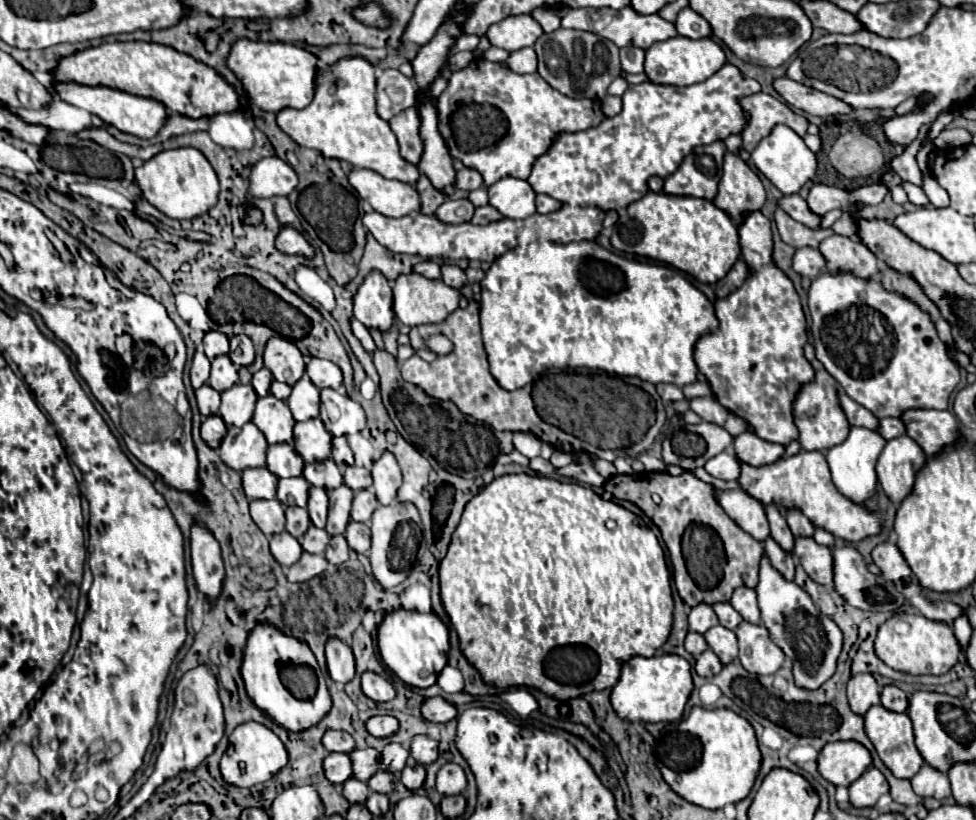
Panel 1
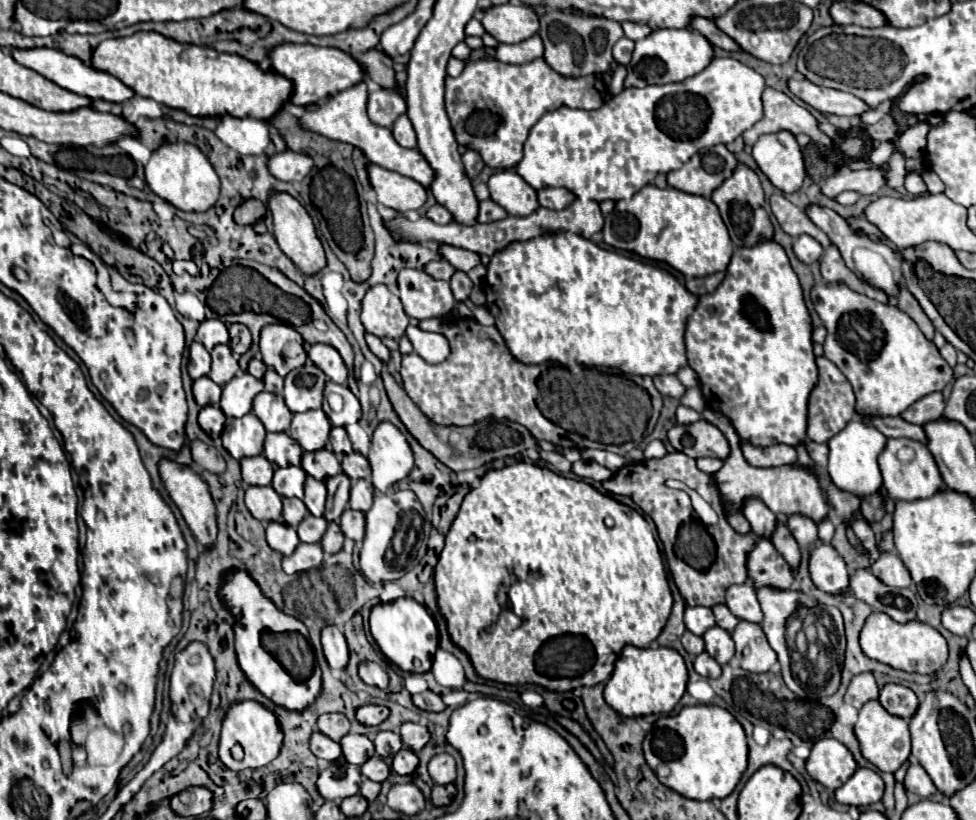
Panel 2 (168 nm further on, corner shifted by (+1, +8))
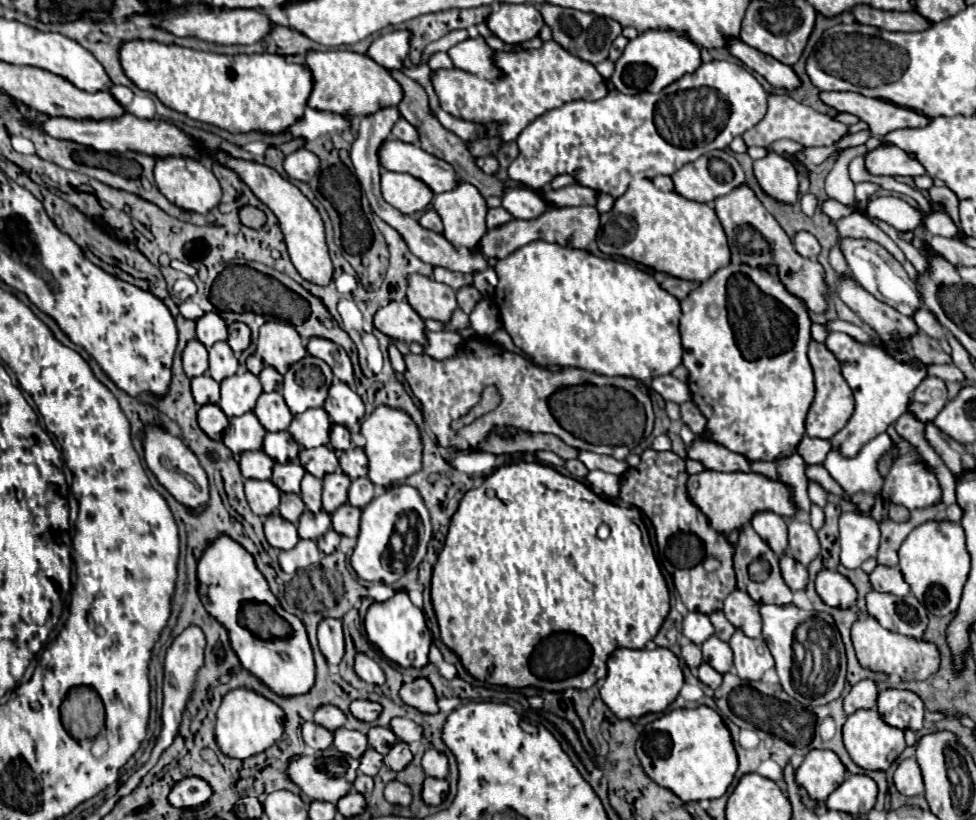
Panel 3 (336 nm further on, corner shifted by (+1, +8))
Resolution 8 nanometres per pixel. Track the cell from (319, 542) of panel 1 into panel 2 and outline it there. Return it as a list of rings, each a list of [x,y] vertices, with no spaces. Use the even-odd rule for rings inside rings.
[[[304,517],[304,521],[298,525],[298,537],[304,543],[320,543],[326,533],[328,521],[324,517]]]

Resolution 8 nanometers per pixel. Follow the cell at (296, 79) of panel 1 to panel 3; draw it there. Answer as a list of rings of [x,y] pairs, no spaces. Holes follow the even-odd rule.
[[[312,51],[306,57],[306,65],[314,77],[314,89],[308,105],[318,111],[330,111],[344,117],[372,115],[382,107],[398,107],[404,93],[400,83],[390,75],[388,69],[380,67],[368,55],[354,51]]]

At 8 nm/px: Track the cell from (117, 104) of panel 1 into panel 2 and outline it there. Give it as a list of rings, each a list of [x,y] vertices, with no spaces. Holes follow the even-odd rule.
[[[44,47],[44,49],[12,49],[12,57],[14,57],[20,65],[38,71],[40,75],[44,75],[46,79],[50,79],[50,81],[56,83],[58,87],[68,89],[68,91],[72,91],[72,93],[76,93],[76,95],[88,97],[88,99],[92,99],[92,101],[94,101],[94,99],[104,99],[104,101],[108,101],[108,103],[124,103],[124,101],[128,101],[128,99],[132,99],[132,97],[136,95],[134,89],[130,89],[128,85],[124,85],[118,77],[114,77],[114,75],[110,75],[110,73],[100,73],[100,71],[92,69],[90,65],[82,63],[80,59],[68,57],[68,55],[64,55],[62,51],[58,51],[58,49],[46,49],[46,47]]]

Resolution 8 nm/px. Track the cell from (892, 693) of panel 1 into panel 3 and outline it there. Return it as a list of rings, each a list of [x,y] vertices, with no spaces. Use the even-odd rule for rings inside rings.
[[[886,689],[878,695],[878,713],[884,723],[898,729],[922,729],[924,705],[922,699],[912,691]]]

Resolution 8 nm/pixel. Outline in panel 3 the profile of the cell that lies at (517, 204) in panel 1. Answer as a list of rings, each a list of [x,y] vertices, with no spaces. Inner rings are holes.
[[[506,189],[502,197],[502,207],[516,219],[536,219],[540,217],[548,205],[528,189]]]

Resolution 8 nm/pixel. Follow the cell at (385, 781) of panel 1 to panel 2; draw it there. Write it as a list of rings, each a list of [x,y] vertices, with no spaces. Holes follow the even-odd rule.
[[[374,755],[374,757],[370,757],[370,759],[360,767],[360,771],[362,771],[362,775],[368,777],[370,781],[382,783],[382,781],[386,781],[388,775],[390,775],[390,765],[388,765],[382,757]]]

